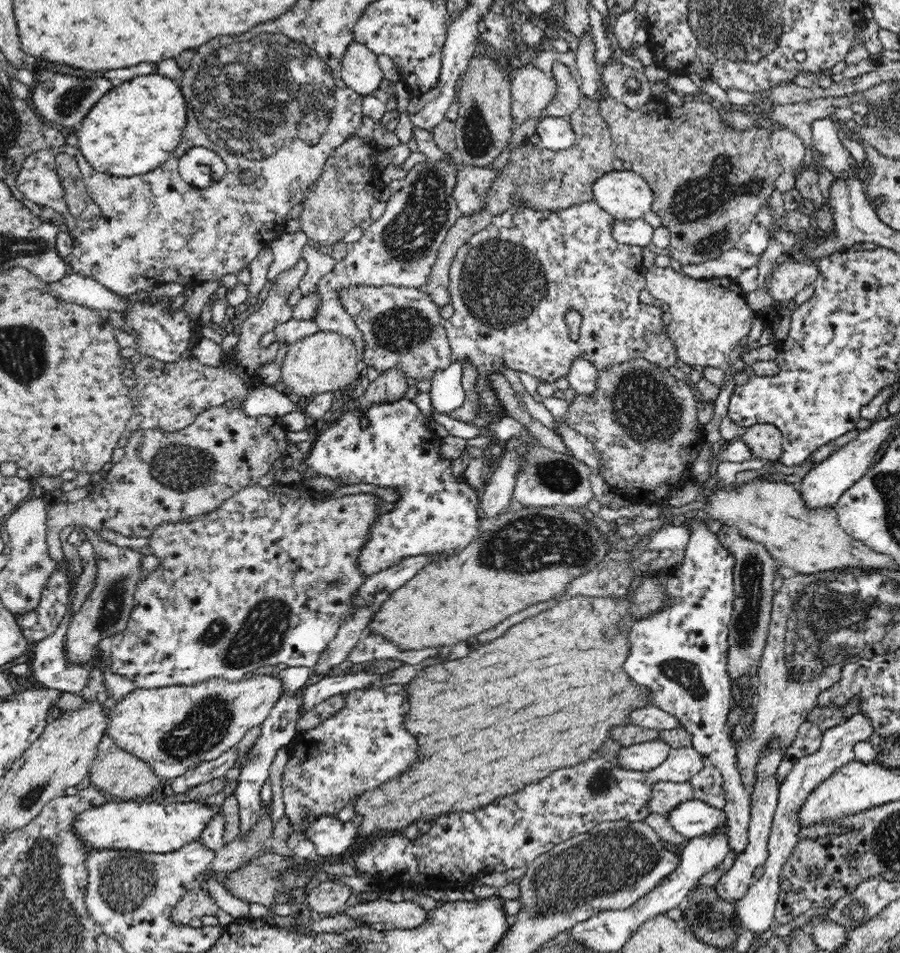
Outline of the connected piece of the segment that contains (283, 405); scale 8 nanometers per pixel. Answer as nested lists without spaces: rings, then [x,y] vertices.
[[[258,383],[249,388],[241,405],[248,416],[270,416],[280,419],[288,412],[296,411],[297,403],[294,397],[287,395],[280,387]]]

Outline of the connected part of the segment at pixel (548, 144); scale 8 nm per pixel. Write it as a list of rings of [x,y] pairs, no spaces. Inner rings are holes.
[[[545,117],[537,126],[539,146],[543,148],[566,150],[576,142],[576,133],[566,117]]]

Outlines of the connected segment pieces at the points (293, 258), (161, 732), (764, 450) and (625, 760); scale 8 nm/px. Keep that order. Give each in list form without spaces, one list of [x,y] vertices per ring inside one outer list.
[[[304,231],[294,233],[282,233],[270,244],[274,258],[268,272],[268,282],[274,280],[284,271],[296,266],[296,261],[302,257],[301,248],[308,242],[308,237]]]
[[[256,676],[249,680],[230,682],[212,678],[193,686],[175,685],[165,688],[137,689],[124,696],[122,700],[109,704],[110,722],[107,728],[109,737],[122,748],[140,760],[146,762],[154,774],[165,783],[186,774],[202,761],[219,758],[229,749],[236,748],[240,739],[250,728],[262,724],[270,709],[284,694],[284,685],[272,676]]]
[[[756,423],[746,427],[741,440],[748,446],[754,459],[780,461],[783,436],[777,426],[770,423]]]
[[[658,738],[650,742],[622,747],[613,762],[616,762],[615,765],[624,770],[650,772],[666,761],[671,750],[672,746],[668,746]]]

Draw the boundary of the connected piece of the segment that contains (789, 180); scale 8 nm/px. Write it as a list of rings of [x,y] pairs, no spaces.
[[[780,126],[773,127],[770,143],[783,169],[783,173],[774,181],[774,186],[784,194],[795,188],[795,171],[802,162],[808,162],[809,151],[796,134]]]

